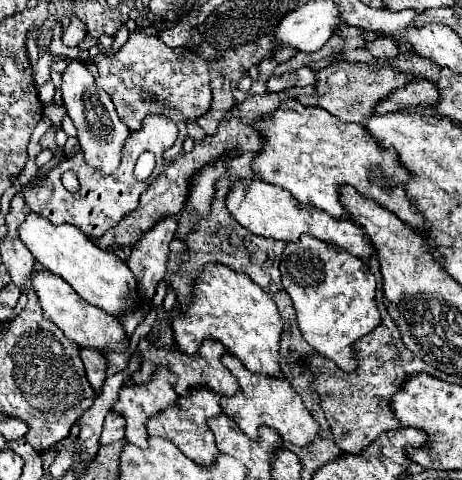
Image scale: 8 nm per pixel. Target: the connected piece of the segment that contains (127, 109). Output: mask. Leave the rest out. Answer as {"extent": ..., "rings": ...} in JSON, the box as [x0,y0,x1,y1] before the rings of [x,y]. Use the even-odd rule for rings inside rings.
{"extent":[94,32,244,162],"rings":[[[130,32],[128,42],[114,56],[106,58],[104,54],[98,54],[94,58],[94,64],[98,68],[96,84],[108,92],[120,120],[132,132],[140,130],[142,120],[148,114],[164,114],[176,122],[178,138],[174,146],[164,152],[166,162],[172,162],[182,152],[182,142],[188,138],[186,122],[196,122],[210,110],[210,82],[216,76],[238,82],[244,72],[242,66],[230,60],[210,62],[196,56],[190,48],[168,48],[162,40],[158,40],[158,36],[148,36],[144,32]]]}

